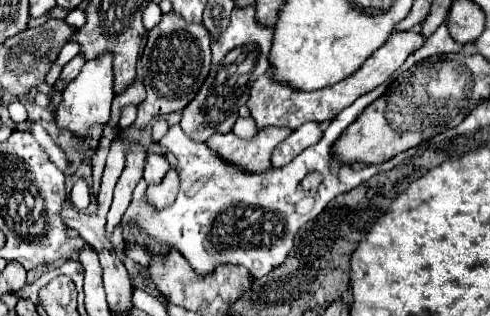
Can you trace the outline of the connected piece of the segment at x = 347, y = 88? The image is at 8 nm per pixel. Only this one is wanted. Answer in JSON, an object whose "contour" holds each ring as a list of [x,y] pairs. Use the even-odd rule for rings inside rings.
{"contour":[[[405,31],[405,33],[393,33],[389,37],[389,41],[385,41],[385,45],[381,45],[363,65],[357,73],[353,73],[351,77],[347,77],[345,81],[321,89],[321,91],[311,91],[311,93],[301,93],[295,91],[291,87],[283,87],[275,81],[269,81],[269,71],[259,77],[259,81],[255,85],[251,85],[251,97],[247,101],[247,107],[251,111],[251,117],[255,119],[257,129],[263,127],[287,127],[291,131],[295,131],[297,127],[301,127],[307,121],[317,121],[317,123],[325,123],[335,119],[345,107],[349,107],[355,99],[359,99],[361,95],[373,91],[375,87],[379,87],[395,69],[399,69],[403,65],[403,61],[421,45],[425,43],[425,39],[419,33],[413,31]]]}

